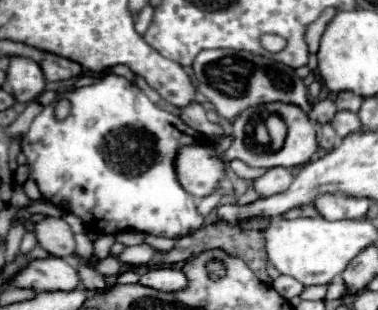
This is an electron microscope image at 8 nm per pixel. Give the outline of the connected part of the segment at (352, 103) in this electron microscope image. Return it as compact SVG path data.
M344 91L336 99L336 107L340 111L354 111L356 113L360 109L360 105L362 105L362 97L356 95L356 93L352 93L352 91Z

